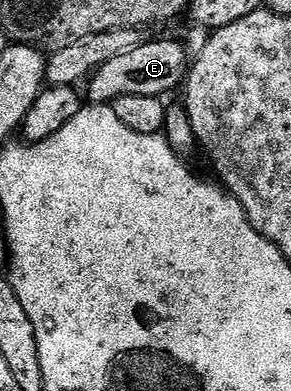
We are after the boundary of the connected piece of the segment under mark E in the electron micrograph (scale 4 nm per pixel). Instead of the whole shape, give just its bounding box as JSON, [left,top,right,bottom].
[86,39,190,105]

